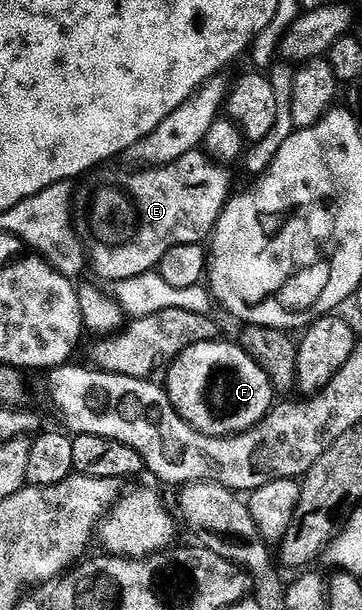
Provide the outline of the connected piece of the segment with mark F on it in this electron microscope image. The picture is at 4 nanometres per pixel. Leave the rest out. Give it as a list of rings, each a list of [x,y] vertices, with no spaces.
[[[226,339],[205,341],[191,345],[172,360],[166,369],[165,387],[167,398],[185,423],[210,436],[237,436],[247,432],[267,417],[277,400],[275,387],[271,384],[269,374],[238,343],[226,344]]]

